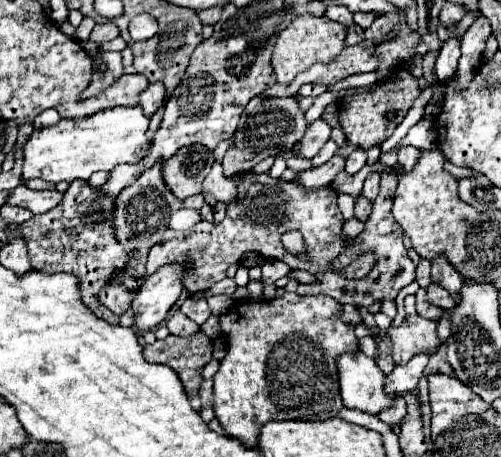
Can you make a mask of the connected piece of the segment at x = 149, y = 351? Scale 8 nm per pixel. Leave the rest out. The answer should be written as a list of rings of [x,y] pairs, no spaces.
[[[198,332],[192,338],[174,338],[156,340],[150,346],[144,346],[144,356],[152,364],[170,366],[182,380],[188,400],[196,412],[202,410],[202,402],[198,396],[202,384],[202,368],[212,360],[212,340]]]

